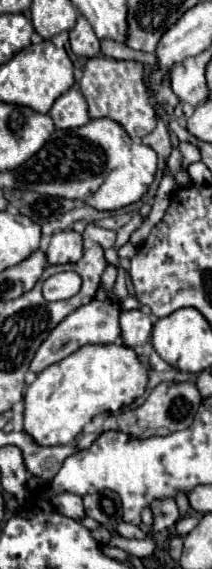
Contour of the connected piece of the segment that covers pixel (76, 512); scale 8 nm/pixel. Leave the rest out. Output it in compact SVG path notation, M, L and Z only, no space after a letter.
M65 493L65 495L57 495L57 499L53 499L53 505L67 517L81 521L85 517L85 509L83 509L83 501L79 495L73 493Z

